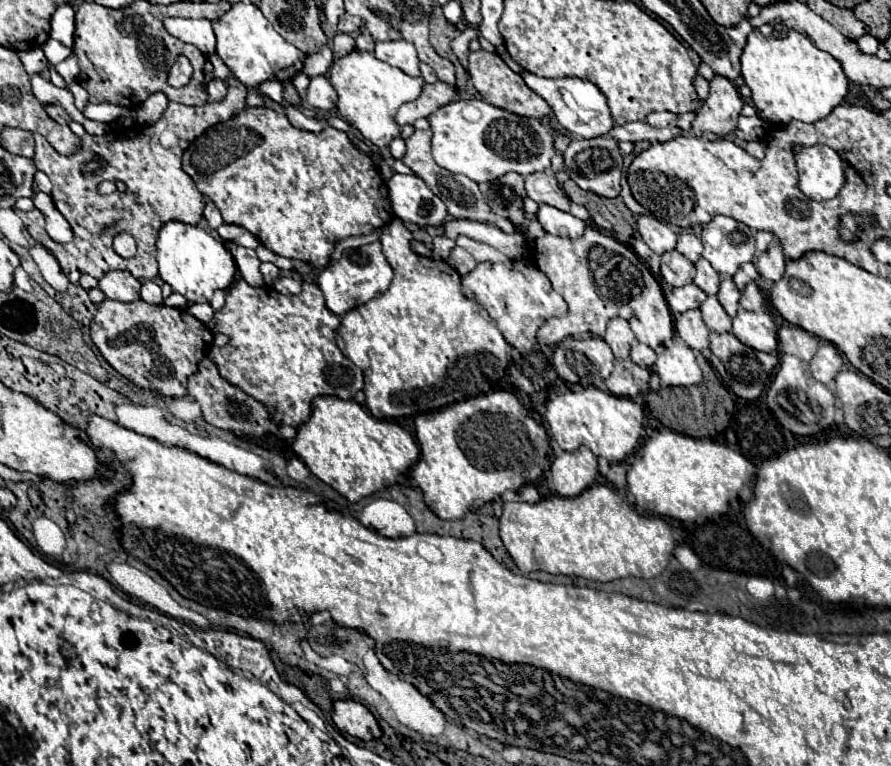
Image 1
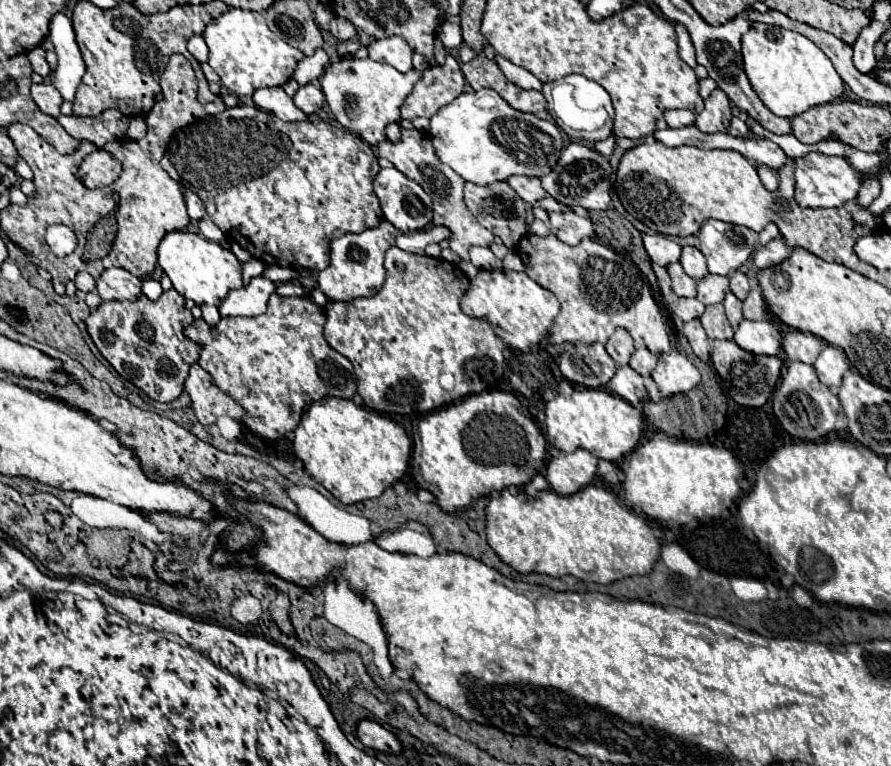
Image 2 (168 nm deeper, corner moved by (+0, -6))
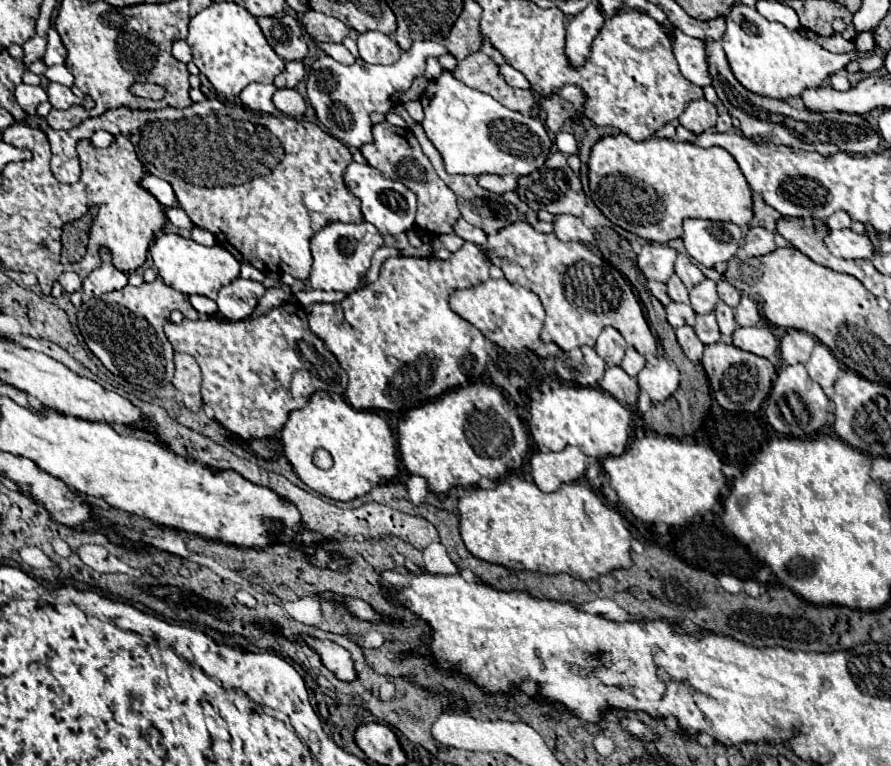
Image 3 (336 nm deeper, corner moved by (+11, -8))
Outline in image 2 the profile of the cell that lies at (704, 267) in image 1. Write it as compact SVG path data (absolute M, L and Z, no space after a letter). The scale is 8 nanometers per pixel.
M705 275L697 281L697 299L705 305L721 303L725 297L725 291L729 289L729 279L721 275Z

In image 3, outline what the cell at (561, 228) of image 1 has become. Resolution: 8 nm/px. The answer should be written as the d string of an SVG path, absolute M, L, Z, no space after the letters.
M558 215L554 221L554 233L560 241L578 241L584 245L594 241L592 229L588 229L582 219L574 215Z

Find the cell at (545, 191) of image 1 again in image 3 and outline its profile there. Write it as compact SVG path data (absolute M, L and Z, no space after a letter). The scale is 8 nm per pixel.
M478 175L478 185L492 191L492 193L504 193L516 189L516 177L508 175Z

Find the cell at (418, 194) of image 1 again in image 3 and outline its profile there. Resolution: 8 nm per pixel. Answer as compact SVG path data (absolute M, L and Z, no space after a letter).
M352 161L344 171L344 183L346 187L360 199L362 215L368 223L372 223L382 235L398 235L402 231L408 231L414 225L416 215L416 195L402 185L400 181L390 181L384 175L380 175L378 169L372 169L370 165L358 165Z

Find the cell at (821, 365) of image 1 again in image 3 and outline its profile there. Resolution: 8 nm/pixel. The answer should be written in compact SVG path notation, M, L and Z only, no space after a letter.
M816 343L814 351L812 351L812 357L806 363L806 369L808 369L810 377L816 383L822 385L824 393L831 401L834 393L836 393L836 389L834 389L836 387L836 379L840 379L842 373L848 371L848 368L836 361L832 351L822 343Z

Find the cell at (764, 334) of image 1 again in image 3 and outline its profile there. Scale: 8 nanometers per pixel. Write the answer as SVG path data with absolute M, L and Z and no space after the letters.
M738 327L732 335L732 343L744 351L778 363L778 339L768 327Z

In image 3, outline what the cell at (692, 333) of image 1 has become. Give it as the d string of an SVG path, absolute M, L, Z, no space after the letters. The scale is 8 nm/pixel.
M684 325L684 327L676 329L676 337L678 337L678 343L680 343L684 355L686 355L692 363L700 363L704 343L698 339L698 335L694 333L694 329L688 327L688 325Z

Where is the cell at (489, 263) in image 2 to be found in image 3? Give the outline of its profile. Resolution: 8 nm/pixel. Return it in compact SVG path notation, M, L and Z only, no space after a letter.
M440 235L440 237L434 237L434 241L432 241L432 253L438 249L448 249L454 253L462 245L464 245L464 239L456 237L456 235Z

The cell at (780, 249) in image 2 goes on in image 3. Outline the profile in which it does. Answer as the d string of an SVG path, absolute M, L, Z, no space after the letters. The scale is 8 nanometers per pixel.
M748 227L744 237L744 253L748 257L760 257L766 253L772 253L776 249L774 233L764 227Z

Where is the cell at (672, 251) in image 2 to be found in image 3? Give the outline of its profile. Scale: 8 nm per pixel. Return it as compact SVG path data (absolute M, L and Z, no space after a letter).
M646 243L638 255L638 269L646 275L646 279L666 283L674 273L676 255L676 249L666 243Z

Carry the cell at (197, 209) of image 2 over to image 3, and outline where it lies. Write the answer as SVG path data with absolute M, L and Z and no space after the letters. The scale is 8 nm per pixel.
M146 173L140 179L140 187L144 187L148 193L152 193L160 201L160 205L176 205L176 195L172 193L172 187L164 179L160 179L152 173Z

